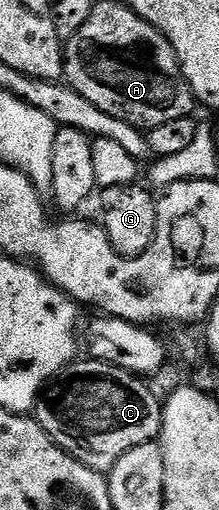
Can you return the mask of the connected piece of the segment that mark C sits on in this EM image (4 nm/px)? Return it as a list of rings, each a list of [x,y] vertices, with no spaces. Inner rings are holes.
[[[77,359],[62,377],[37,400],[34,416],[59,449],[86,467],[107,474],[126,451],[159,438],[161,398],[156,398],[136,374],[105,361]]]

